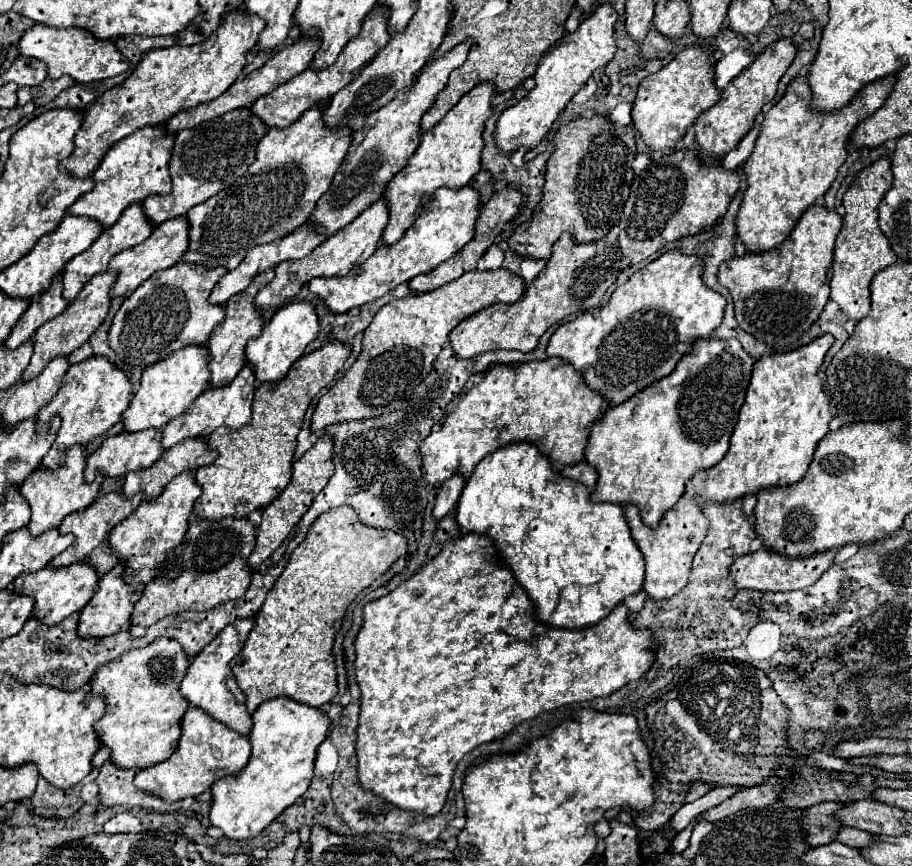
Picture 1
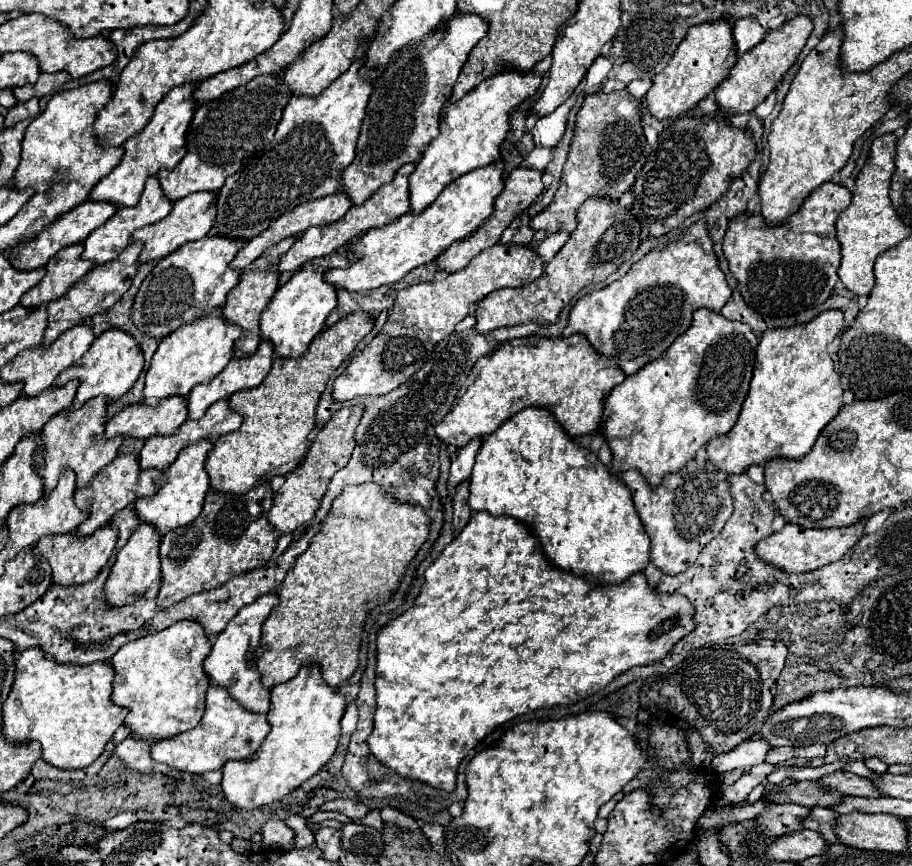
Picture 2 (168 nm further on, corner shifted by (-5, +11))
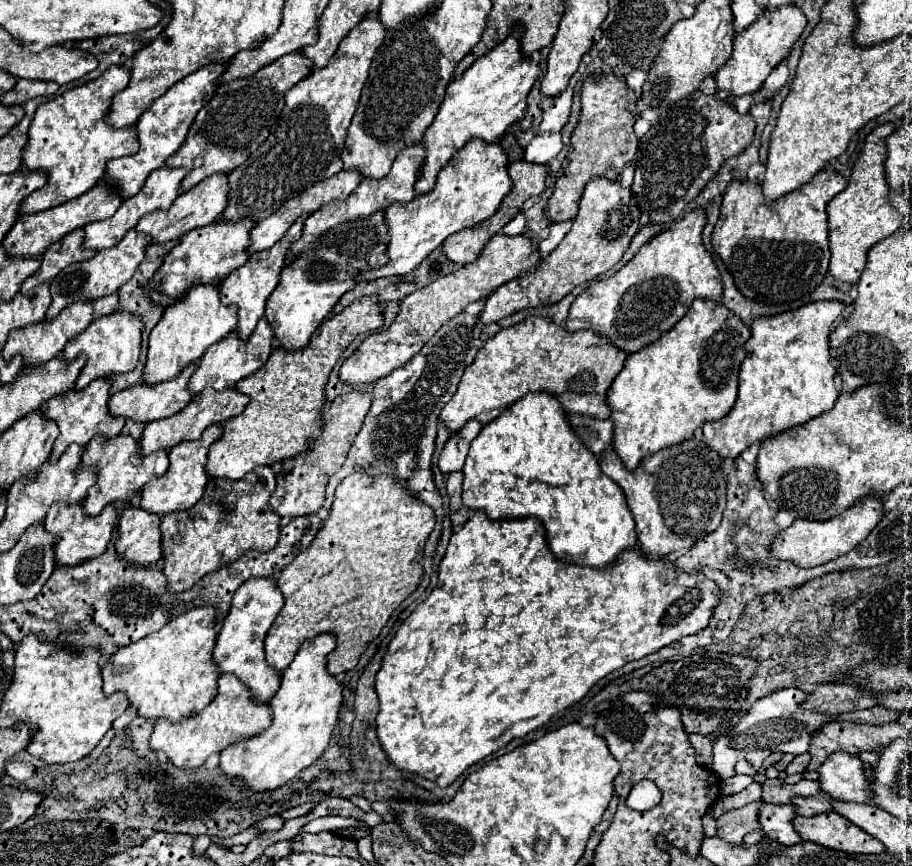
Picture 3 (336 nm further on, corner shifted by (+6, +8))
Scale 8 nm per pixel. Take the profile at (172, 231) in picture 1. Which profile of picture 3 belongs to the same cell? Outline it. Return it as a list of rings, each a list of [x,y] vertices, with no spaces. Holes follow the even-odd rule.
[[[211,175],[211,179],[205,179],[195,189],[181,193],[173,201],[169,211],[157,211],[157,213],[151,213],[151,215],[143,217],[135,225],[135,231],[149,235],[153,239],[153,243],[177,241],[185,233],[189,233],[189,231],[193,231],[197,227],[205,227],[205,225],[213,223],[223,213],[225,205],[227,205],[227,175]]]

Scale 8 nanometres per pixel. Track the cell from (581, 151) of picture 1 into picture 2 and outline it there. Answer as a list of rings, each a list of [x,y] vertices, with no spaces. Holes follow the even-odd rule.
[[[628,92],[588,94],[576,118],[574,140],[570,146],[570,156],[564,166],[560,188],[552,204],[544,212],[532,218],[530,222],[532,230],[572,232],[576,228],[576,212],[590,196],[618,200],[626,190],[632,188],[636,174],[646,162],[644,144],[646,144],[646,138],[642,134],[638,98],[634,102],[634,98]],[[610,176],[618,176],[618,178],[610,178]]]

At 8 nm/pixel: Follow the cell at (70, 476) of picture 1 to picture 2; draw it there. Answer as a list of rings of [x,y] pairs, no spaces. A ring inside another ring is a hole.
[[[96,396],[74,412],[66,408],[66,412],[54,416],[54,420],[50,420],[46,428],[42,428],[46,454],[44,468],[38,468],[38,472],[44,478],[44,494],[50,494],[54,490],[54,484],[64,474],[64,468],[72,468],[76,472],[76,486],[86,486],[92,480],[92,476],[100,472],[100,468],[104,468],[116,458],[122,440],[106,440],[104,436],[106,404],[108,404],[106,396]]]

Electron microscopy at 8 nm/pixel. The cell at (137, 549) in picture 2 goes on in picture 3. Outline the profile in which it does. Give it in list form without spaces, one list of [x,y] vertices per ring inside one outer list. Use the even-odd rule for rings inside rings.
[[[129,507],[119,517],[119,531],[115,541],[117,557],[131,567],[149,567],[161,559],[161,517],[151,515],[139,507]]]

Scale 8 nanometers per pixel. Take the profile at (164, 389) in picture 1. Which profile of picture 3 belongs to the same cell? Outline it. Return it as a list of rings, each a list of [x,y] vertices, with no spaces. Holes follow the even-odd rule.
[[[195,287],[183,303],[175,303],[175,307],[167,307],[161,321],[153,327],[149,335],[149,353],[143,369],[143,383],[157,385],[163,381],[175,379],[187,365],[197,363],[205,351],[225,339],[237,327],[235,307],[227,307],[219,301],[217,287]]]

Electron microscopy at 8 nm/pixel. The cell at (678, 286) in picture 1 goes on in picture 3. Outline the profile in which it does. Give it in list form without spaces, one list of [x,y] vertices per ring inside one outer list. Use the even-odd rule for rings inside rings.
[[[697,209],[653,237],[615,275],[581,291],[569,307],[565,329],[591,329],[609,339],[613,347],[633,355],[673,329],[685,317],[693,299],[721,299],[723,285],[717,265],[701,241],[703,227],[705,213]]]

